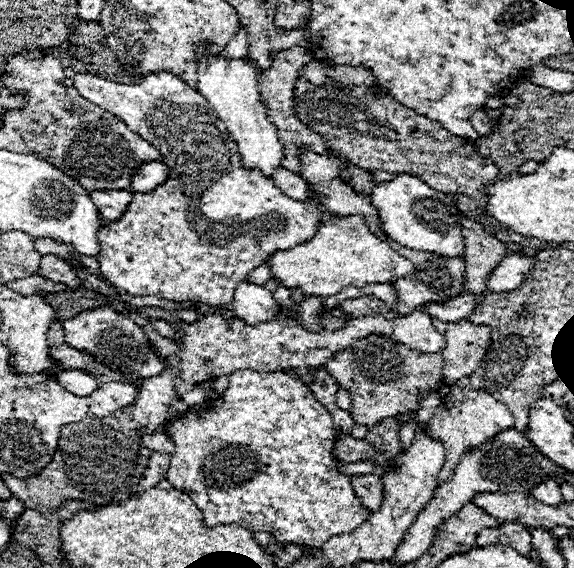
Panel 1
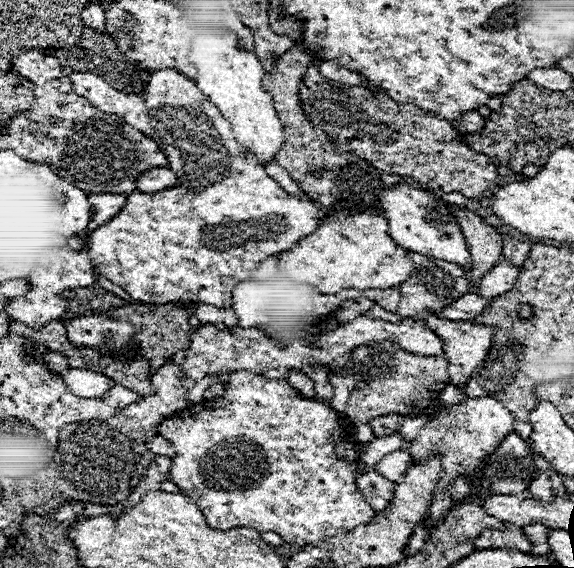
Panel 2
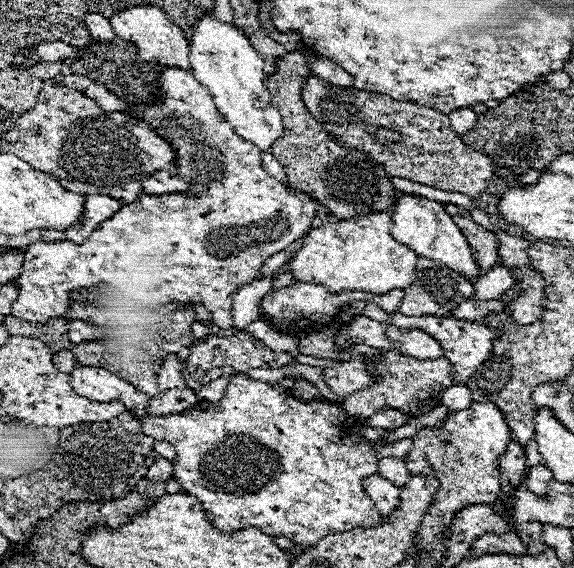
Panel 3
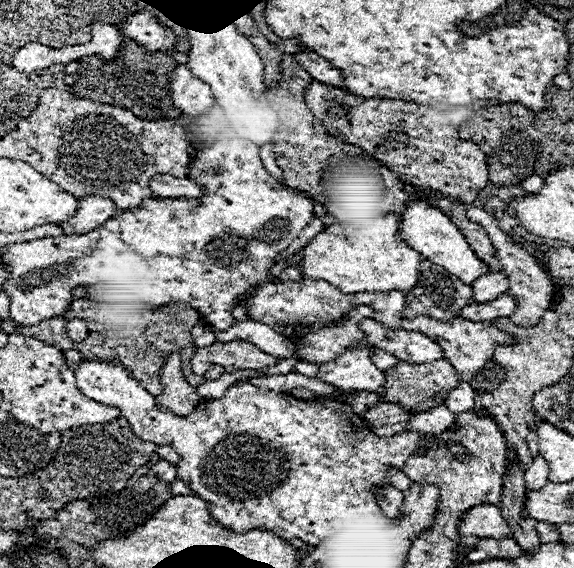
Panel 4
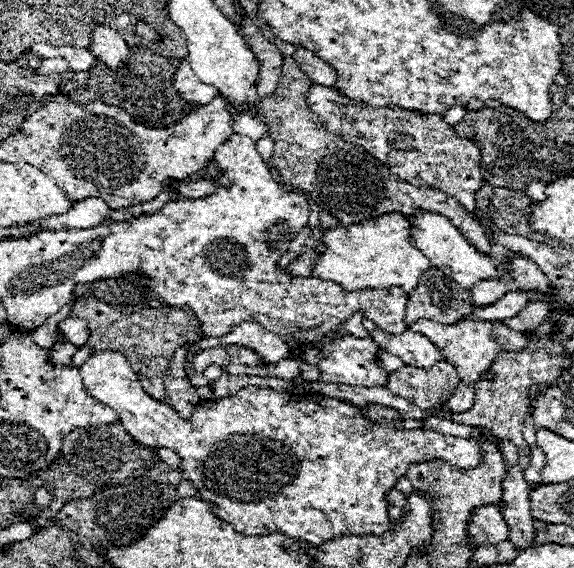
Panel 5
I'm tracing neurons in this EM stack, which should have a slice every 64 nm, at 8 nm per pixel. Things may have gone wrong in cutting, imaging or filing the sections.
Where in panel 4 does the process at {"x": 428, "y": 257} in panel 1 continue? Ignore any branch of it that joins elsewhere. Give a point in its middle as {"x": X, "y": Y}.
{"x": 438, "y": 295}

